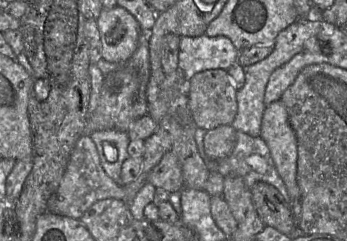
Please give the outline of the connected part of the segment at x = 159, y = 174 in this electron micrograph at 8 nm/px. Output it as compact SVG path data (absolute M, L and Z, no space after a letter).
M173 151L164 154L148 175L147 182L153 184L157 190L168 193L180 192L184 188L181 166Z

